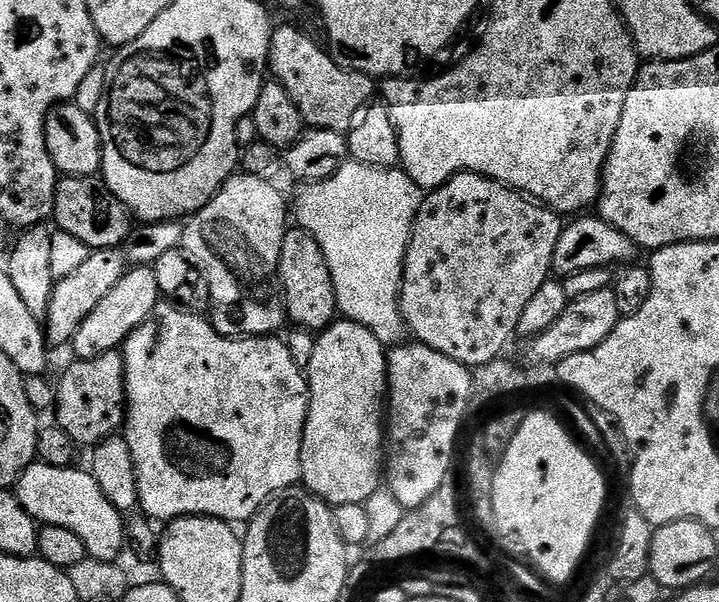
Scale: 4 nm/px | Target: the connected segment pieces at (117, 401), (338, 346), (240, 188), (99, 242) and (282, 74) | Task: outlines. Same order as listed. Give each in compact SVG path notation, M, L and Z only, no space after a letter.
M117 350L89 360L73 359L73 364L54 384L55 427L66 430L78 446L95 446L121 431L126 415L124 398L124 353Z
M337 319L316 336L314 358L310 358L310 366L306 369L306 375L308 378L308 417L300 451L300 478L303 487L329 506L367 505L368 499L375 494L376 487L379 484L381 487L382 465L386 460L386 424L382 419L382 397L388 391L388 358L385 345L380 344L378 338L374 338L374 334L370 330L366 330L366 326L358 326L352 320Z
M234 174L217 190L206 207L184 224L182 251L192 261L217 308L210 322L223 336L270 336L286 324L286 309L278 279L284 235L290 227L290 204L271 180Z
M64 176L56 186L51 219L56 220L55 227L59 231L74 234L74 238L78 238L78 242L85 244L89 250L93 248L120 248L130 231L129 213L124 205L118 203L115 196L109 193L103 179L96 176Z
M277 27L268 51L271 75L294 98L308 128L325 128L347 133L356 123L356 113L373 99L373 77L363 72L345 70L304 32L296 28Z

